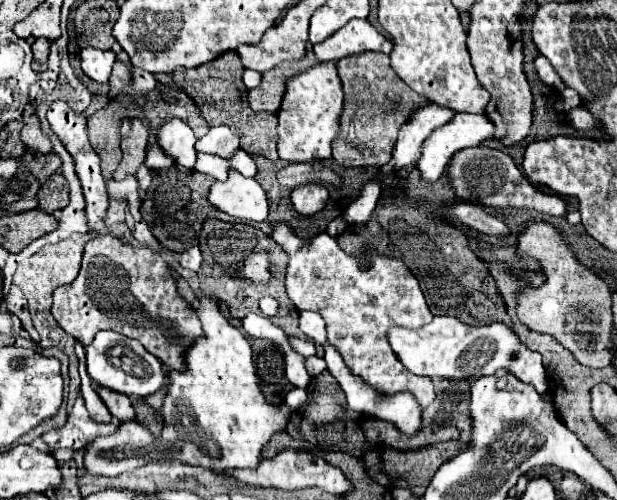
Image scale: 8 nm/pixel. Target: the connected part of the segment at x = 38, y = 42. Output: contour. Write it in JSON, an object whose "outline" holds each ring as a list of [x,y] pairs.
{"outline":[[[40,37],[35,40],[31,46],[34,58],[39,63],[47,62],[50,52],[50,43],[48,39]]]}

